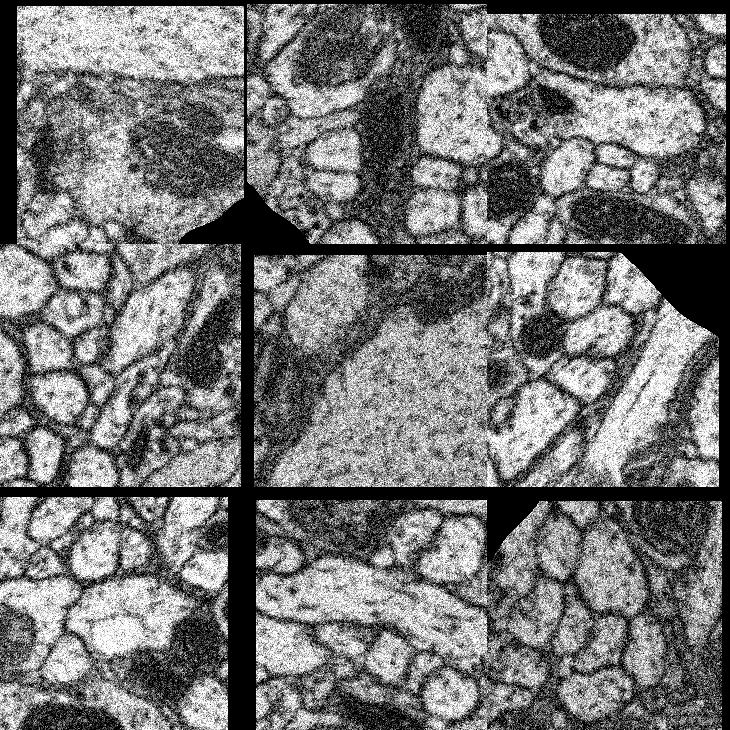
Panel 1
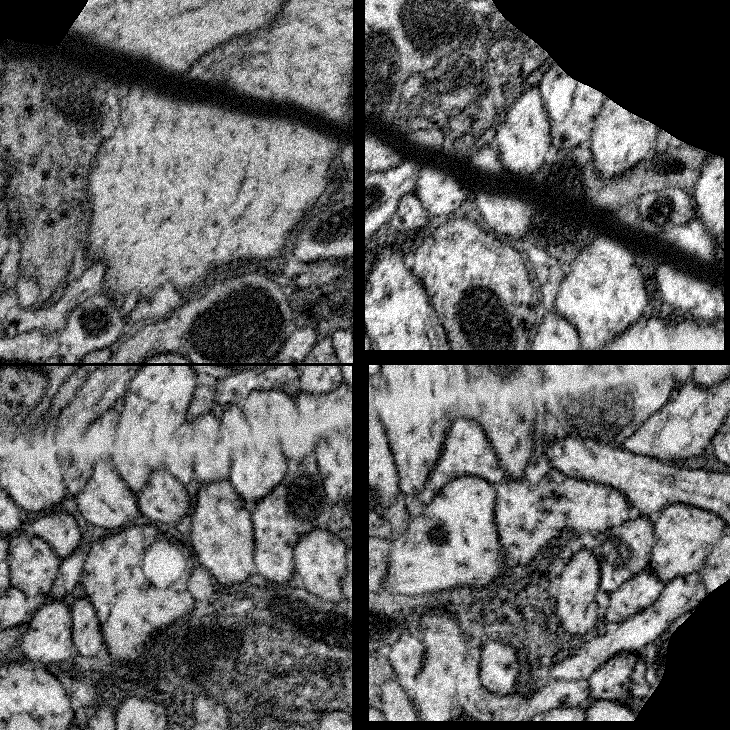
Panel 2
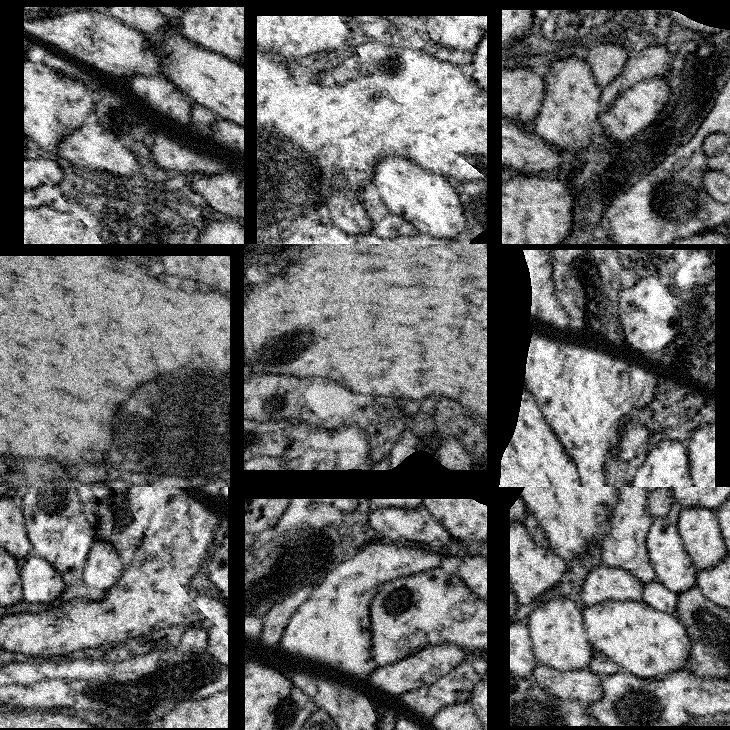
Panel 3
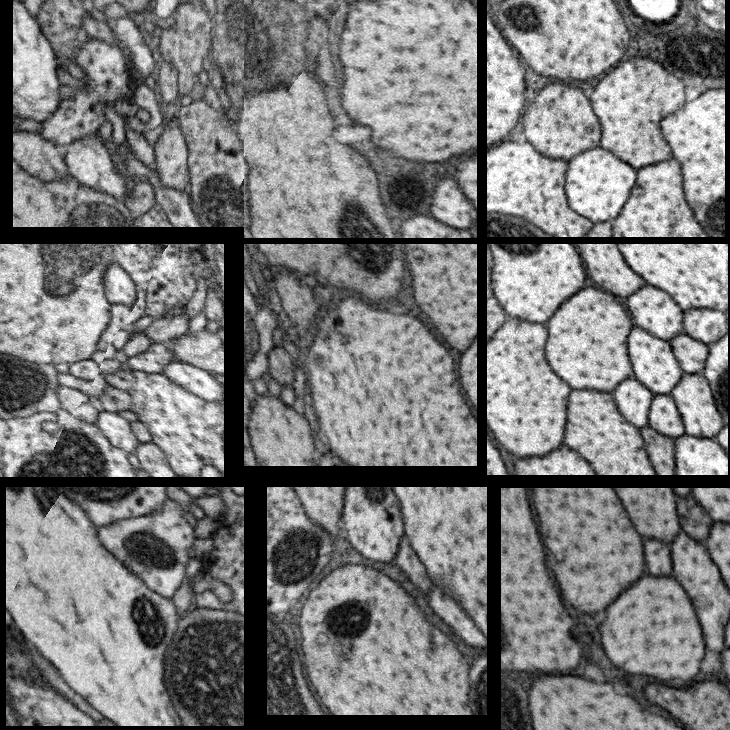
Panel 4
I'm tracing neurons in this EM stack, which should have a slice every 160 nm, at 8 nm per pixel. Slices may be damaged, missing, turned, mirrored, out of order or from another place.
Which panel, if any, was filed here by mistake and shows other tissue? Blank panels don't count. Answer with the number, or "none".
4

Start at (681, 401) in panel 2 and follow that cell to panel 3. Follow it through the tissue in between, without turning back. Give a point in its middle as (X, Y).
(518, 95)

